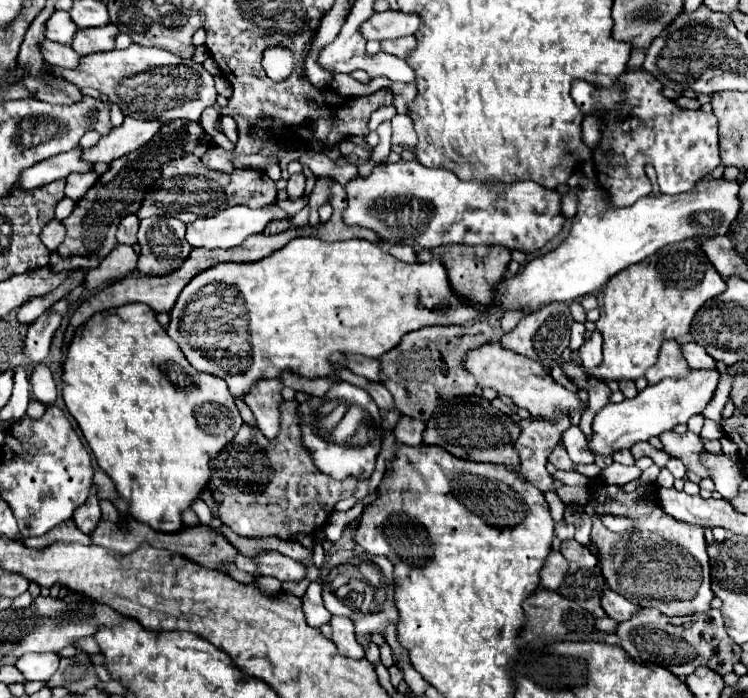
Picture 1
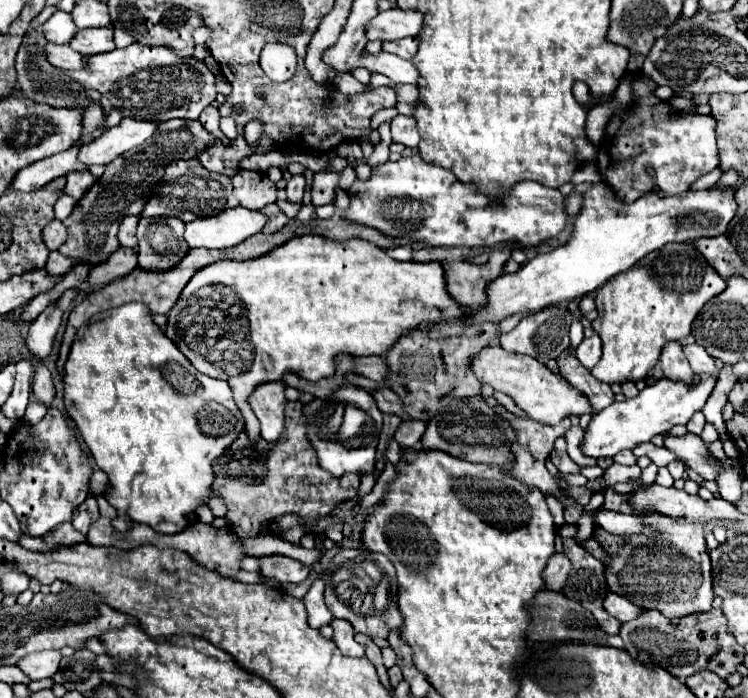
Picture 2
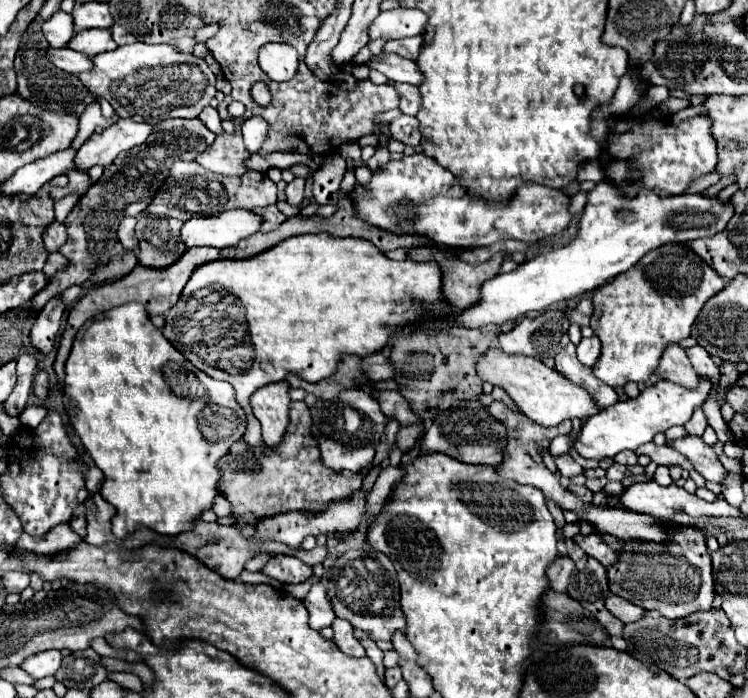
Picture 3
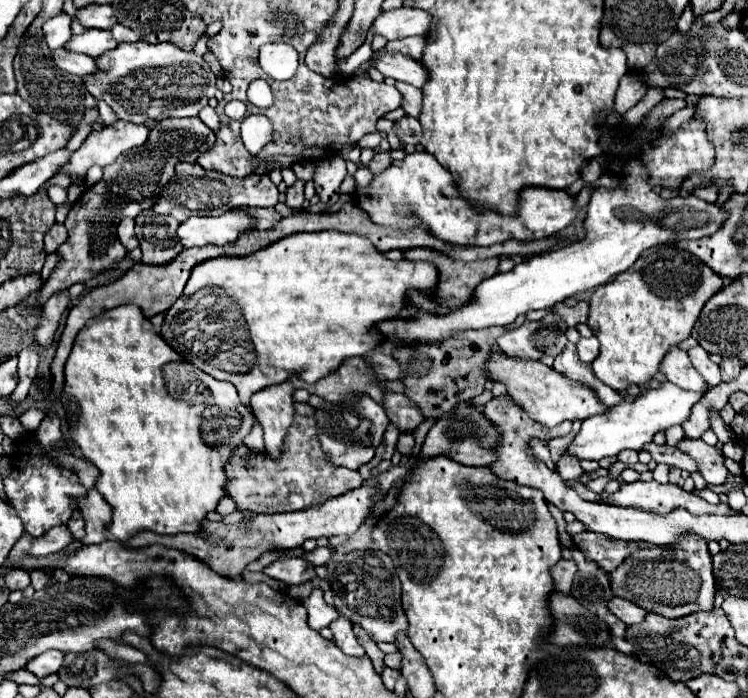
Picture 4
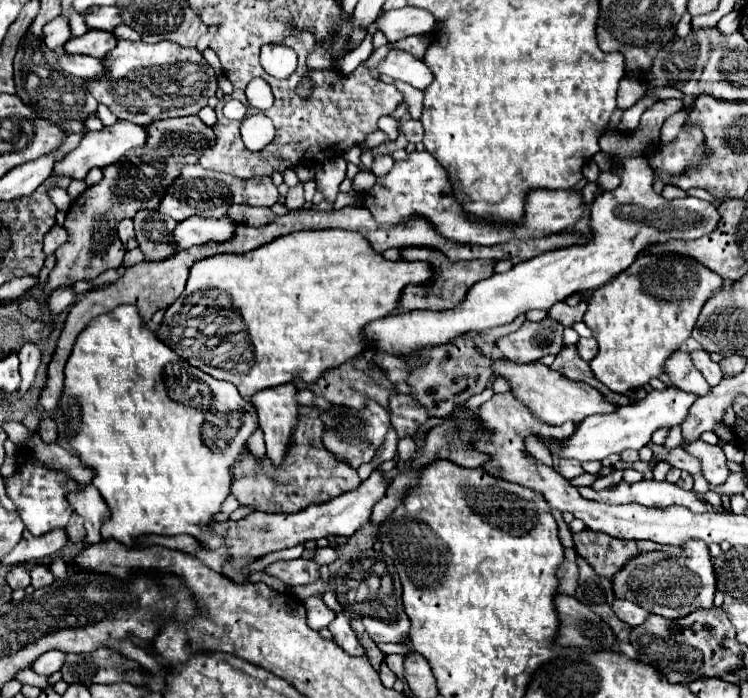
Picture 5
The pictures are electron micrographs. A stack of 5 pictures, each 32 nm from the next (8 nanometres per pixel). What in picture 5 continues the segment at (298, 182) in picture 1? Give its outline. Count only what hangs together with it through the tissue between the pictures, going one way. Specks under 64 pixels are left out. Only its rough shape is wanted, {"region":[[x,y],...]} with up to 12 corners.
{"region":[[302,184],[288,190],[284,206],[288,210],[304,208]]}

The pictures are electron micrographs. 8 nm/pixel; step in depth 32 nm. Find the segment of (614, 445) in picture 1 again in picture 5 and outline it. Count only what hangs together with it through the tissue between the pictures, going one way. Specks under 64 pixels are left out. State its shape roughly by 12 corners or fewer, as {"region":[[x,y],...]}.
{"region":[[668,386],[612,414],[594,414],[560,444],[560,460],[640,450],[684,420],[696,396]]}

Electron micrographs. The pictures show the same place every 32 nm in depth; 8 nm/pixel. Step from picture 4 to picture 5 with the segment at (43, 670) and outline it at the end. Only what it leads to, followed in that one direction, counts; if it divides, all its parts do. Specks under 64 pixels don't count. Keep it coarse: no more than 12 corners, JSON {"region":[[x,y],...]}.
{"region":[[60,650],[42,654],[32,670],[50,676],[64,666],[66,654]]}

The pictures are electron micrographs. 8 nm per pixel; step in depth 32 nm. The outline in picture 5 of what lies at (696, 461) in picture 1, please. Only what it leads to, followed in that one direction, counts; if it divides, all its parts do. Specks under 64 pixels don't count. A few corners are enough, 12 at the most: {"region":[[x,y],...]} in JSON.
{"region":[[696,440],[684,448],[702,462],[704,478],[722,486],[730,476],[720,446]]}

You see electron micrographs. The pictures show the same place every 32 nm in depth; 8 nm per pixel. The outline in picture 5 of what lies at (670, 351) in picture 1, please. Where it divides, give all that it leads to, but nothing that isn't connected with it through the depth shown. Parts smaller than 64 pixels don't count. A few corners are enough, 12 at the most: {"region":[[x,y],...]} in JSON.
{"region":[[676,352],[666,374],[684,392],[706,396],[710,384],[690,356]]}

